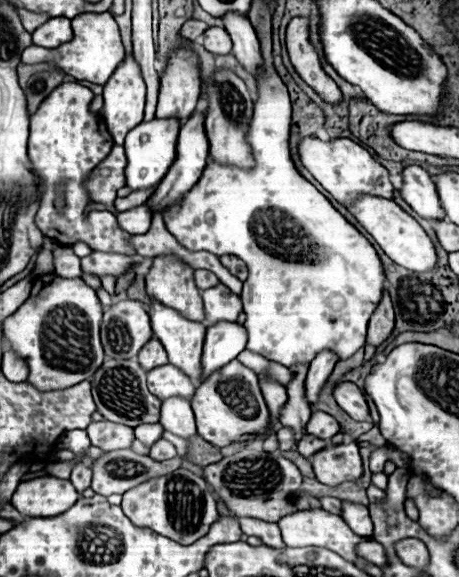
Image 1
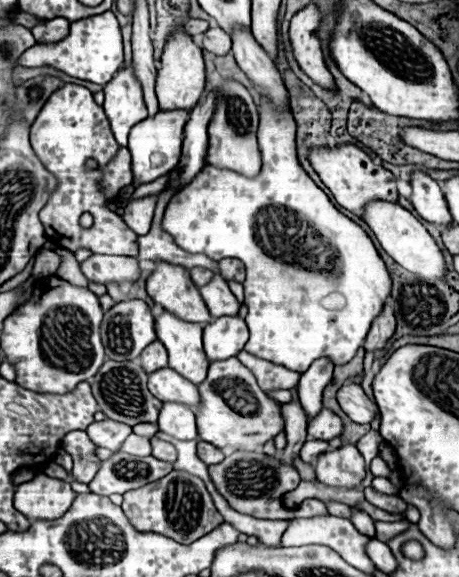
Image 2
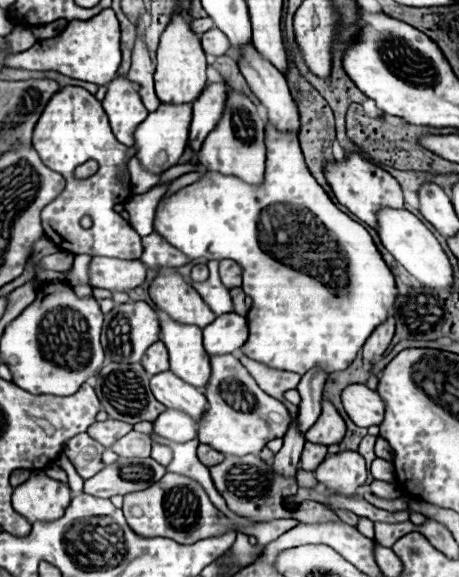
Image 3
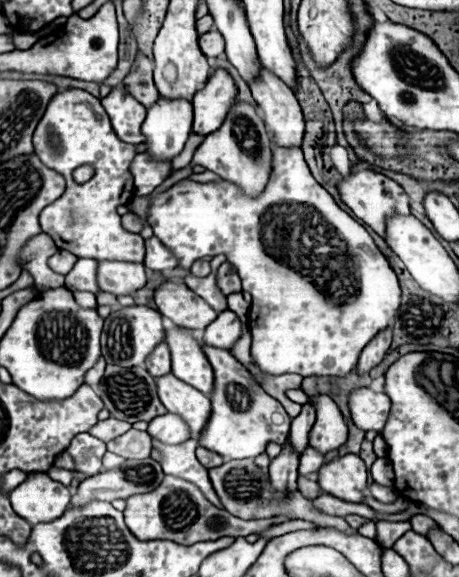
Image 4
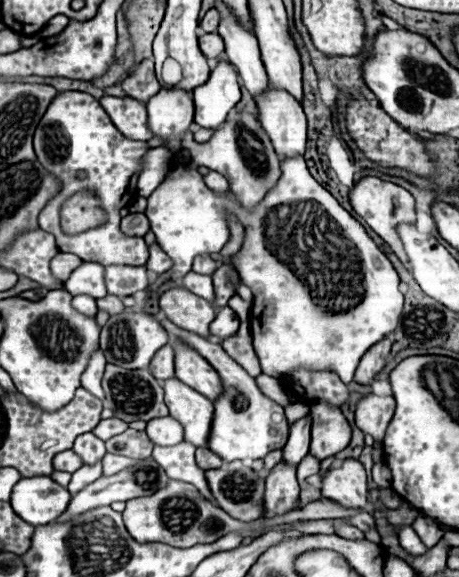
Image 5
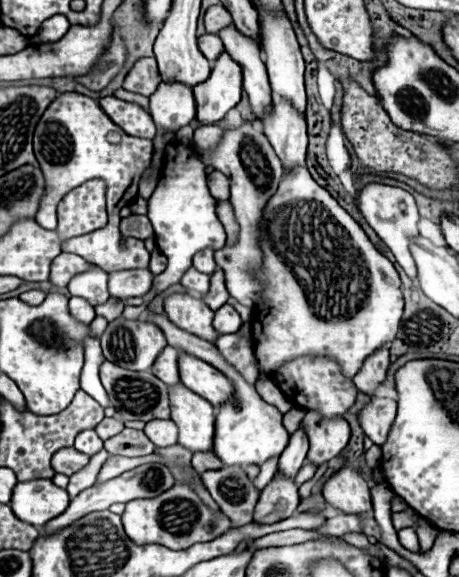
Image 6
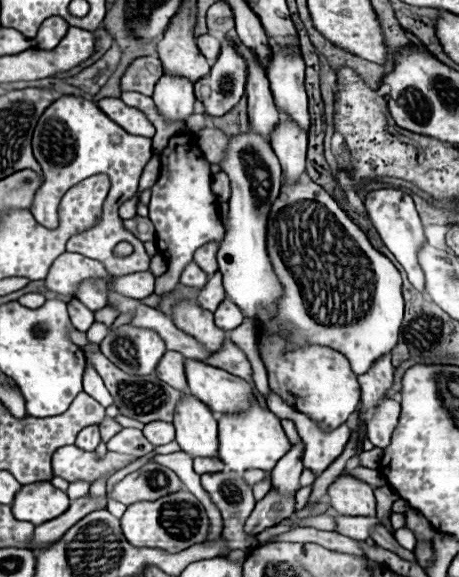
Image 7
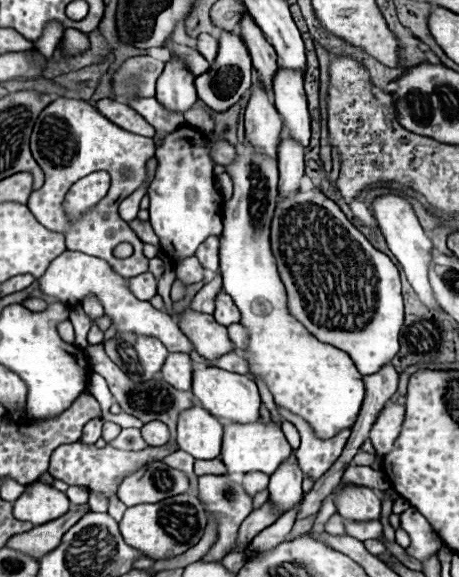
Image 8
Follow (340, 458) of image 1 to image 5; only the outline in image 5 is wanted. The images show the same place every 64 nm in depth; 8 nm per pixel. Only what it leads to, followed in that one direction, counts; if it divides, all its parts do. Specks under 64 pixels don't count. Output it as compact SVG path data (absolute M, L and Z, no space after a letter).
M346 458L340 468L330 468L322 478L322 496L346 508L366 508L368 482L360 460Z

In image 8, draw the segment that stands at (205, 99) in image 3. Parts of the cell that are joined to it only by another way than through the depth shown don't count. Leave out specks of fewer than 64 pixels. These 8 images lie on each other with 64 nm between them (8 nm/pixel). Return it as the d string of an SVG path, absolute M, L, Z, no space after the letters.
M222 32L222 36L220 36L220 50L218 50L218 56L216 56L210 72L206 72L206 74L202 74L202 76L196 78L198 98L210 110L214 110L214 112L226 112L250 88L250 76L252 76L252 62L250 62L250 54L246 50L246 44L242 42L240 36L230 34L230 32Z

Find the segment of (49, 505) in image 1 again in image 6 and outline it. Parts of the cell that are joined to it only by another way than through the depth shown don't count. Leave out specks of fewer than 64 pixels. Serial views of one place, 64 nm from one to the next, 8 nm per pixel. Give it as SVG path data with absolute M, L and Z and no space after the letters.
M48 478L18 482L12 492L10 506L14 514L36 528L42 528L52 518L60 516L68 508L68 492L58 488Z

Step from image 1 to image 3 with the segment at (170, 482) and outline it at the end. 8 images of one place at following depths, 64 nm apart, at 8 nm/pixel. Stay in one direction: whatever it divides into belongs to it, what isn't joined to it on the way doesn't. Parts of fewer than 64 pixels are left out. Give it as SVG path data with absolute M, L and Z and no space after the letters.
M168 472L162 480L158 480L158 484L152 484L146 490L126 494L122 510L136 534L172 538L180 544L194 544L202 538L218 536L232 526L230 520L226 520L226 516L214 508L204 488L196 480L174 472Z

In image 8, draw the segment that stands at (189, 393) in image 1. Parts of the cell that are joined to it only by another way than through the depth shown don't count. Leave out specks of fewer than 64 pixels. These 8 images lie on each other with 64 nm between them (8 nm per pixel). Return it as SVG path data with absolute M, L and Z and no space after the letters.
M196 402L178 416L176 442L180 450L198 460L218 458L222 448L222 424Z

